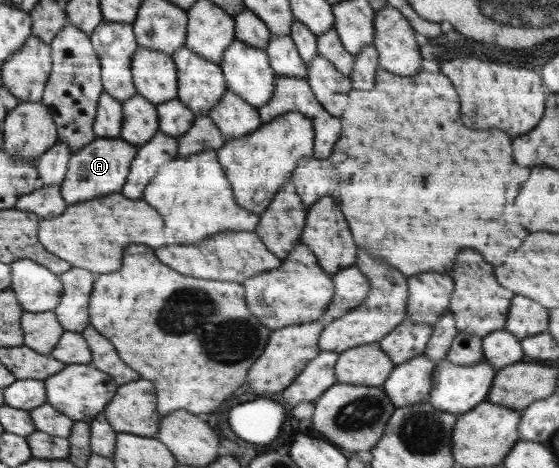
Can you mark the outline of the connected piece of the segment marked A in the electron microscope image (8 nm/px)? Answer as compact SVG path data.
M97 137L88 147L70 155L68 171L60 184L63 200L67 204L77 204L83 200L93 200L111 192L119 192L123 184L127 182L130 164L137 154L138 146L129 142L113 138L105 139Z

